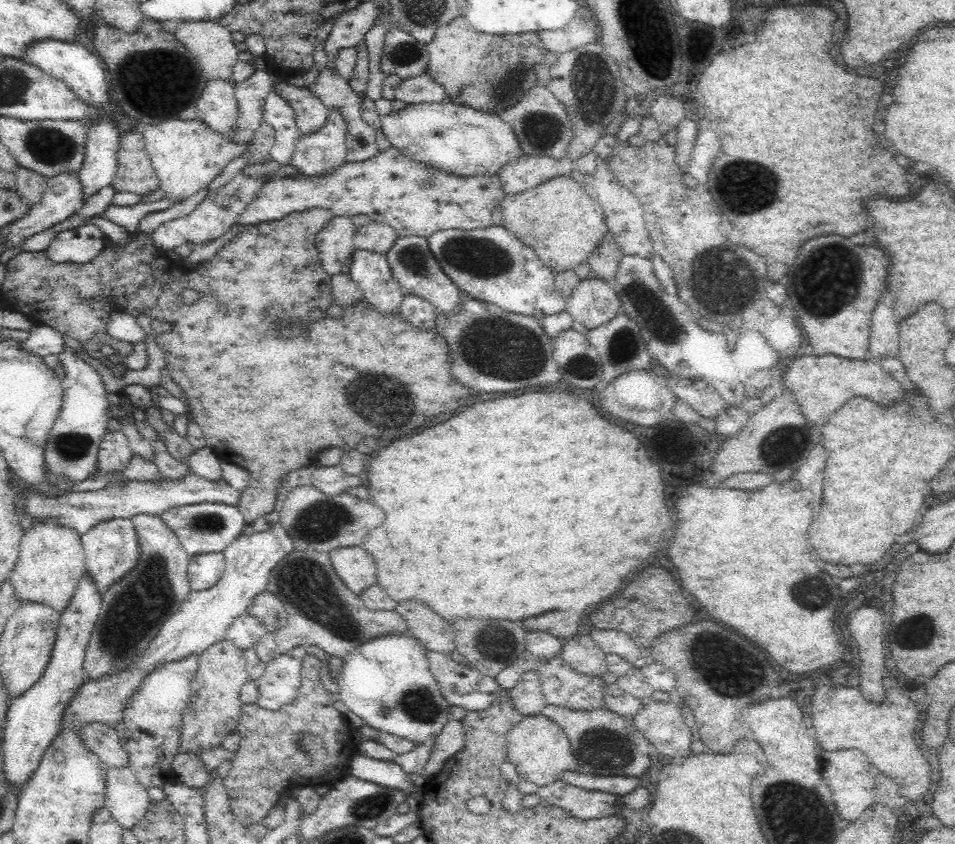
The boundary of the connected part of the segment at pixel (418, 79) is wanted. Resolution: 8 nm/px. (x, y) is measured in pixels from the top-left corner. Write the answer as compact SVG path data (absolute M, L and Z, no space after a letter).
M429 71L402 81L396 89L394 99L409 105L420 103L447 102L448 94L444 86L436 82Z

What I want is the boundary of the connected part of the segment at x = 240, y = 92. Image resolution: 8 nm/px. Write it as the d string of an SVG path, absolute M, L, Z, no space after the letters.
M260 68L255 69L250 78L237 82L234 85L237 114L234 130L230 132L232 136L228 136L230 143L234 143L234 145L246 145L252 140L256 129L263 123L262 112L264 100L266 95L271 91L272 86L273 82L270 72L268 70L260 70Z

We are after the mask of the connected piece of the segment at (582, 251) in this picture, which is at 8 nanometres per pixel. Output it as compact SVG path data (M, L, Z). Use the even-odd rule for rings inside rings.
M558 176L501 200L504 228L528 246L554 275L574 271L610 234L602 207L572 176Z

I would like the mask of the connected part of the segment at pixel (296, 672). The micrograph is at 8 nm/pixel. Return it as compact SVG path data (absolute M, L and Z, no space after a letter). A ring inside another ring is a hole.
M304 645L293 648L273 661L267 662L261 677L256 680L259 696L257 706L263 710L281 710L298 695L301 684L302 662L306 654L318 654L320 648Z

